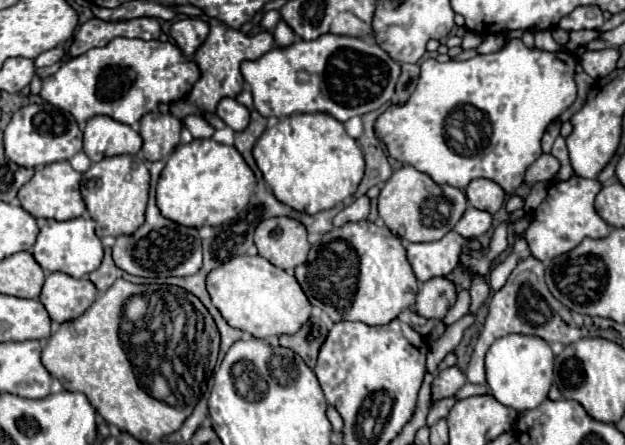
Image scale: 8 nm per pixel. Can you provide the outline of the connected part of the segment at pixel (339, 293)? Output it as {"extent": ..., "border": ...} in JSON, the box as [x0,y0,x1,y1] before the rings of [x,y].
{"extent":[296,220,418,326],"border":[[[368,220],[348,222],[342,228],[334,228],[312,246],[308,262],[296,268],[296,280],[300,282],[306,298],[312,306],[320,306],[332,322],[364,322],[368,326],[382,326],[398,318],[400,312],[412,308],[414,296],[418,294],[418,280],[408,264],[406,248],[398,236],[386,226],[378,226]]]}

